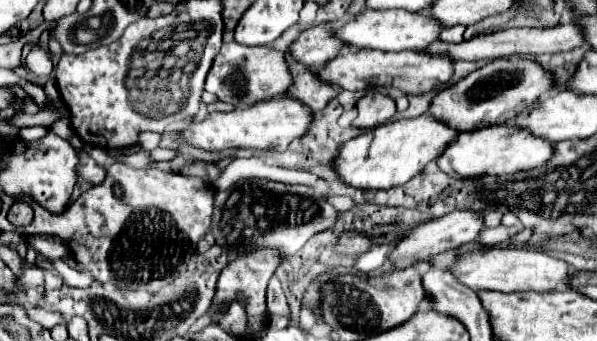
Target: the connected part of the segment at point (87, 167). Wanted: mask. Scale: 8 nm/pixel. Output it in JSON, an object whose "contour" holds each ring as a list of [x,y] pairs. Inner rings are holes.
{"contour":[[[79,148],[77,152],[79,152],[79,166],[76,167],[78,176],[80,175],[91,185],[101,184],[105,179],[105,170],[101,166],[97,166],[95,160],[83,148]]]}

